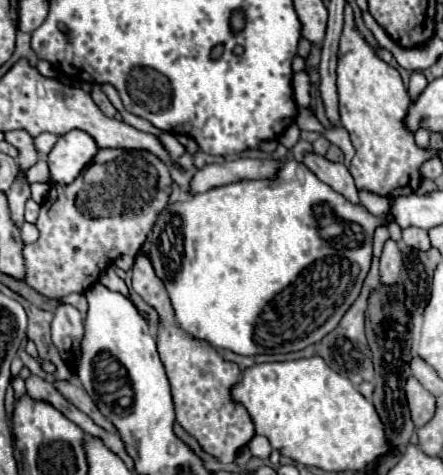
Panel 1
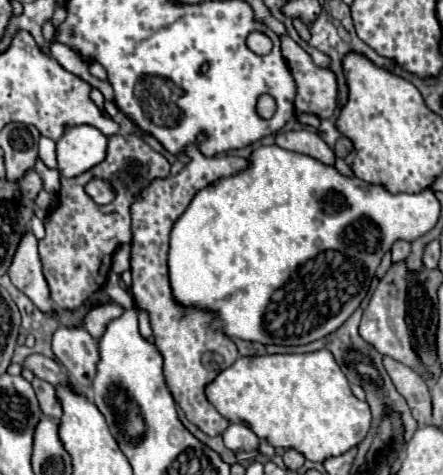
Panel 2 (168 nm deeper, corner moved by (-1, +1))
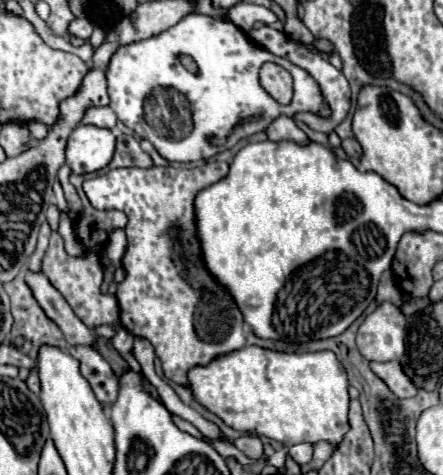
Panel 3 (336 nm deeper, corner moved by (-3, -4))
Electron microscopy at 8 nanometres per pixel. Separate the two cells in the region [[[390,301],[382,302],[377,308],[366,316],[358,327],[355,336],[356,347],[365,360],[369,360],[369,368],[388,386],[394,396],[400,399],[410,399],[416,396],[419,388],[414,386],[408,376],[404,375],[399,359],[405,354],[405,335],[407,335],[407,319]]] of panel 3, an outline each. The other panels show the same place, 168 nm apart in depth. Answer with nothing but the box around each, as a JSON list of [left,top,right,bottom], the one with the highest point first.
[[355,301,407,362],[369,360,419,399]]

